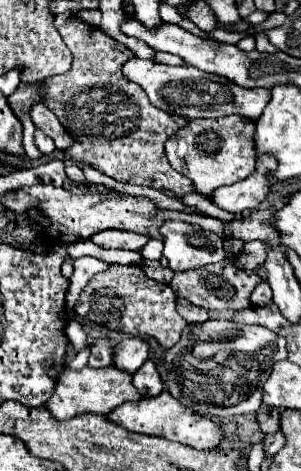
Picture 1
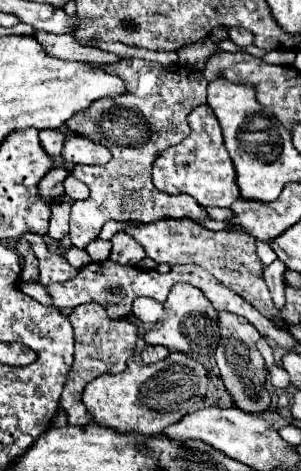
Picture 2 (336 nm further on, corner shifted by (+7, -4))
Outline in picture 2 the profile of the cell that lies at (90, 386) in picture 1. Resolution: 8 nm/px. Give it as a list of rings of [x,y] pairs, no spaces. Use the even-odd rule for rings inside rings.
[[[170,353],[164,361],[146,365],[140,355],[128,359],[128,367],[120,375],[102,375],[84,389],[84,405],[96,415],[98,425],[116,431],[140,431],[144,435],[162,433],[168,425],[178,423],[186,413],[194,411],[208,395],[208,371],[188,353]]]

